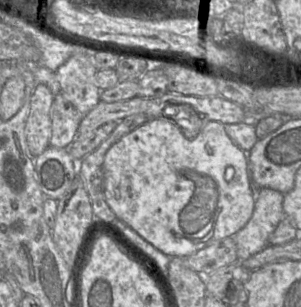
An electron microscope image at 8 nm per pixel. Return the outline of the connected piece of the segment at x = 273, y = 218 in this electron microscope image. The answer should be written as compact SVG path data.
M271 188L256 189L252 216L244 227L232 236L239 261L264 249L269 244L269 236L284 217L284 194Z

